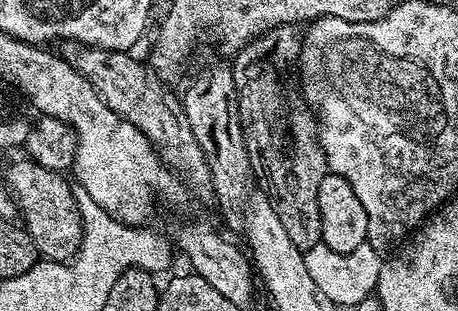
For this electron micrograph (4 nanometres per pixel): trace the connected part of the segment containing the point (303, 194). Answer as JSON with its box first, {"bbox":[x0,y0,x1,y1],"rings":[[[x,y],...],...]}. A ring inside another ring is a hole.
{"bbox":[230,28,322,252],"rings":[[[276,28],[272,32],[264,32],[252,40],[237,54],[232,63],[230,79],[239,97],[240,124],[244,130],[244,144],[250,157],[250,165],[255,178],[262,186],[263,194],[274,205],[274,213],[278,213],[286,233],[290,233],[290,241],[298,245],[302,252],[309,251],[314,245],[321,243],[322,217],[318,213],[318,189],[316,183],[300,183],[300,123],[296,123],[296,107],[292,107],[292,91],[288,91],[288,76],[285,72],[300,57],[302,39],[298,34],[292,35],[285,28]]]}

